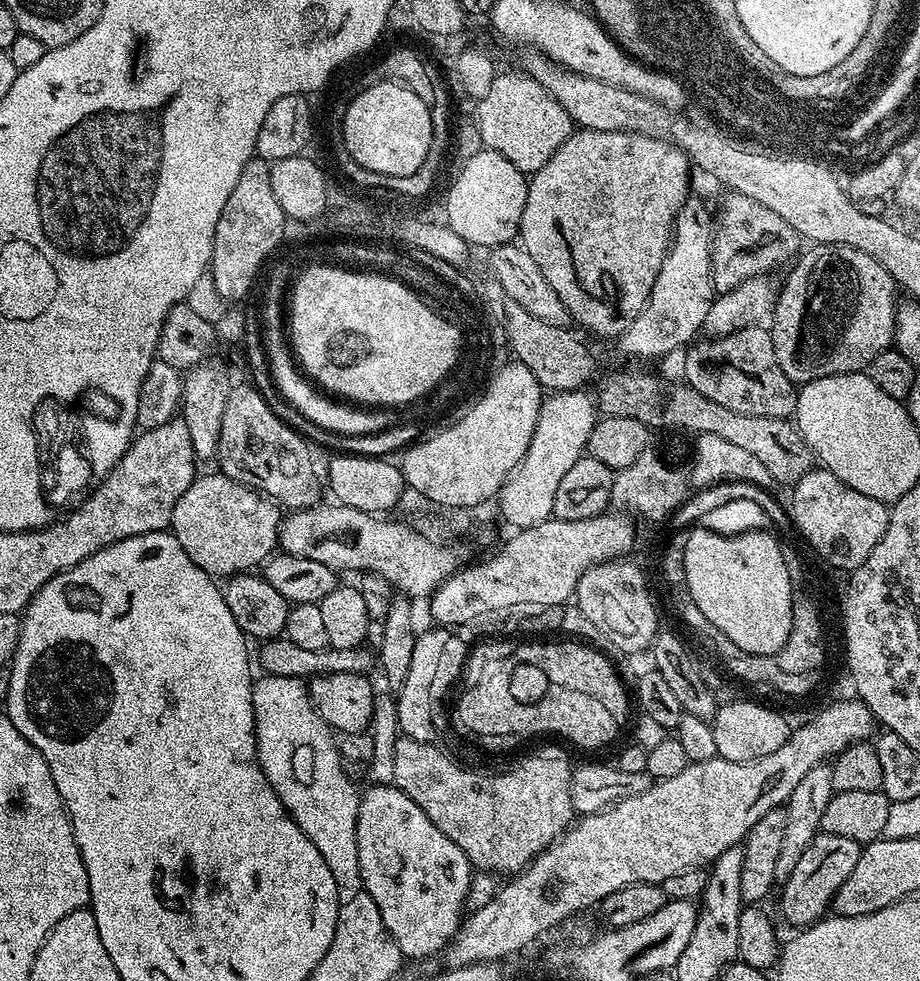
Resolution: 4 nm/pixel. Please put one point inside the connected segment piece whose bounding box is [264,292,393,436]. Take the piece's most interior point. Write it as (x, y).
(285, 371)

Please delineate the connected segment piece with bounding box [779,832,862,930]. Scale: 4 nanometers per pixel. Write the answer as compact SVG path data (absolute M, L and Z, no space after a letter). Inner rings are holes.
M821 832L812 839L810 846L806 846L806 854L798 858L798 866L779 889L780 912L793 924L793 929L803 930L817 920L824 919L836 891L842 886L842 882L846 882L846 878L850 878L854 866L858 866L861 851L862 846L858 841L854 838L842 838L842 834Z

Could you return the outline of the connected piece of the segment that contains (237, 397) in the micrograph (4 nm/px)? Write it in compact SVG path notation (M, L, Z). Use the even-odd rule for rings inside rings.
M236 386L230 398L226 398L218 448L218 468L223 475L268 496L281 509L315 508L321 503L322 480L316 477L316 464L312 461L313 449L308 441L280 421L278 414L266 406L262 394L258 394L256 388Z

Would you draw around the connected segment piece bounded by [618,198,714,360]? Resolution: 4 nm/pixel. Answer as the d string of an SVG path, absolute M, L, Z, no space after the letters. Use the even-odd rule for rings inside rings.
M689 199L676 218L672 242L658 270L658 278L654 278L646 306L638 318L630 322L623 336L619 337L618 344L626 355L637 356L640 360L656 360L659 356L668 356L675 348L683 349L693 339L691 336L703 329L704 319L714 299L711 253L710 216L708 220L708 212L702 201Z

